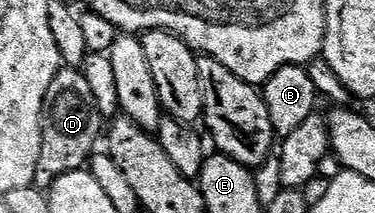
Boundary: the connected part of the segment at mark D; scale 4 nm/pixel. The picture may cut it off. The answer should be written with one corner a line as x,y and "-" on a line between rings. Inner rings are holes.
65,66
54,77
50,89
46,89
46,97
42,101
40,114
42,149
38,153
34,184
37,189
47,192
54,185
54,181
58,181
58,177
81,170
97,150
96,142
99,139
101,142
105,127
105,116
96,108
94,93
90,93
90,85
86,85
83,70

